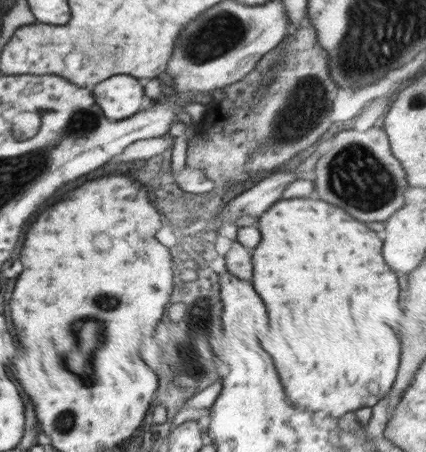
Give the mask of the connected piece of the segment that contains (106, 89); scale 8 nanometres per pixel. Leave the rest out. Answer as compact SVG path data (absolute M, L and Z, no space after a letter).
M116 74L92 88L98 108L111 121L128 118L140 111L145 92L140 80Z

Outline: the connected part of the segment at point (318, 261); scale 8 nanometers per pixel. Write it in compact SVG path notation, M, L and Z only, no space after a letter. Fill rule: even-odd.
M282 198L275 201L259 217L256 224L260 229L261 239L252 250L253 278L250 282L260 298L264 300L264 304L266 304L269 322L268 330L258 333L256 336L261 348L266 350L268 355L272 357L276 373L282 388L284 388L284 394L286 394L286 400L292 406L312 410L312 412L325 413L332 416L332 418L339 418L346 412L356 411L358 408L364 408L364 406L373 407L379 400L389 394L389 390L394 385L401 357L400 339L396 338L396 334L400 335L399 327L404 317L398 303L400 288L398 280L396 280L396 274L392 272L392 268L388 268L388 264L384 264L384 258L382 258L382 240L366 224L354 220L344 210L332 206L324 200L310 200L310 198L296 198L296 200ZM390 322L398 324L398 332L394 328L390 328Z

